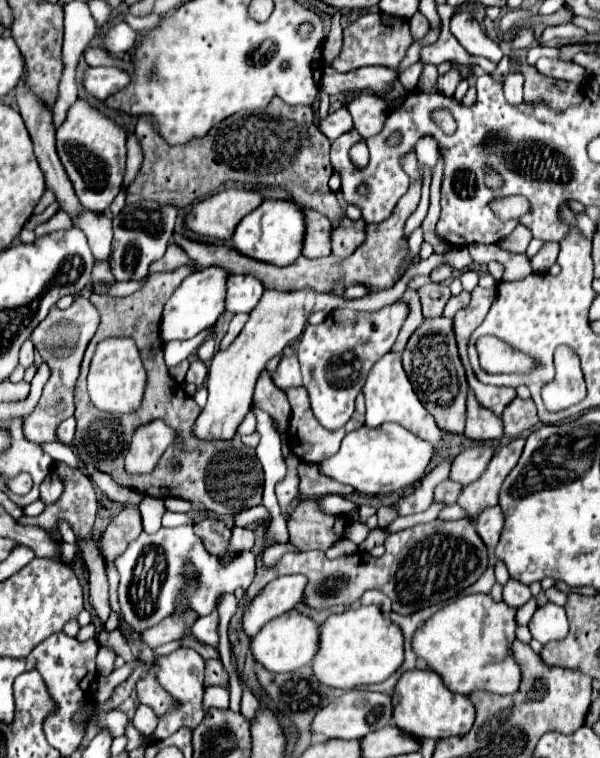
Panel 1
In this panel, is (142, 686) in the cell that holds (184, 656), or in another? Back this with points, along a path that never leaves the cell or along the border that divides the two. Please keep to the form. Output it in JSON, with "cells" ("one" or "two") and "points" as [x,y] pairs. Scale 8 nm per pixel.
{"cells":"two","points":[[154,664],[157,666],[156,680],[177,702],[177,707],[168,710],[167,714],[159,718]]}

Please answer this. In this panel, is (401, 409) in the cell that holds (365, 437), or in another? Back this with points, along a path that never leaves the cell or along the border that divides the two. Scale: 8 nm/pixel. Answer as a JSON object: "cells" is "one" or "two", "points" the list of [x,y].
{"cells":"two","points":[[365,425],[367,427],[379,428],[383,423],[395,422],[402,425],[405,429],[411,430],[416,436],[430,441],[435,446],[436,452]]}

